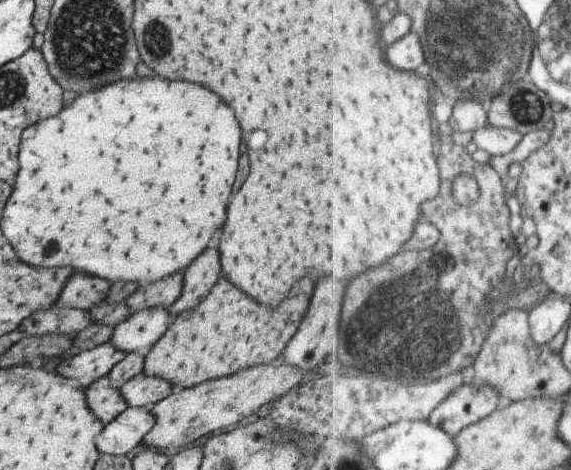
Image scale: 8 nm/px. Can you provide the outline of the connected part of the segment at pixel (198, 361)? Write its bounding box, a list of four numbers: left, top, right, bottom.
[142,277,312,387]

